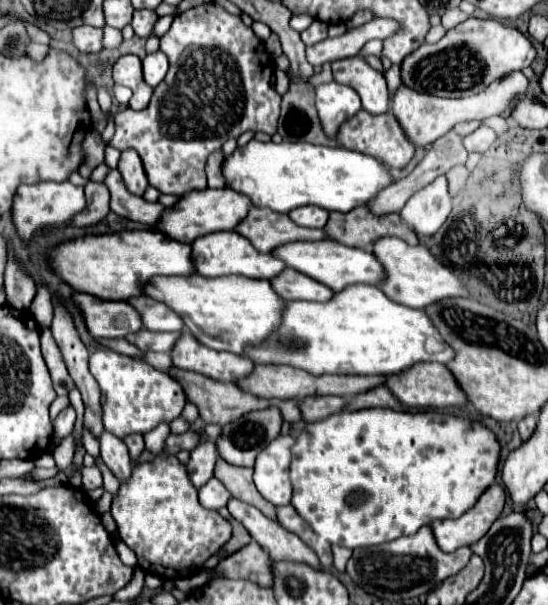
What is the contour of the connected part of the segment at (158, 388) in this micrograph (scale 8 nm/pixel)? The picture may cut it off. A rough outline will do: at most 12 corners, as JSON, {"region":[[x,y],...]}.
{"region":[[107,348],[89,370],[105,430],[119,438],[175,420],[187,402],[171,376]]}

